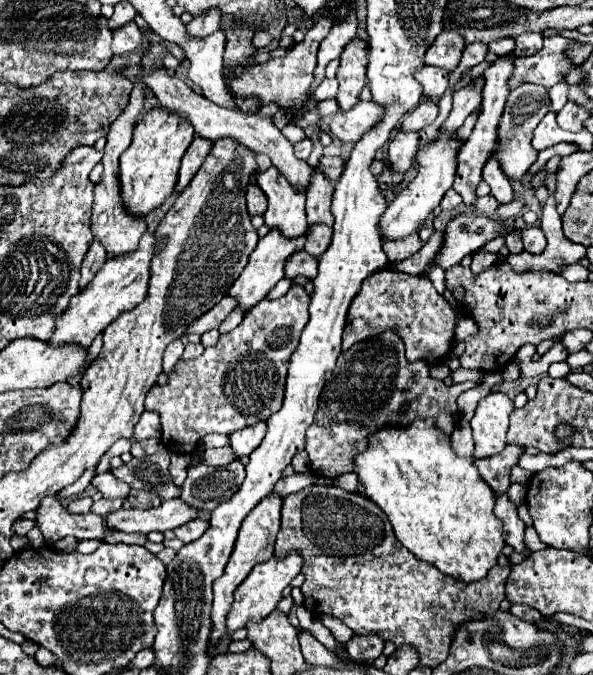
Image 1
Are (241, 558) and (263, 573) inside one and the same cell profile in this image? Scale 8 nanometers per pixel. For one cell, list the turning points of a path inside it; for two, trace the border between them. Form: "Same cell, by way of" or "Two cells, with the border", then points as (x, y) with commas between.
Two cells, with the border (225, 634), (226, 616), (234, 601), (233, 595), (236, 588), (248, 577), (254, 566), (273, 557)

